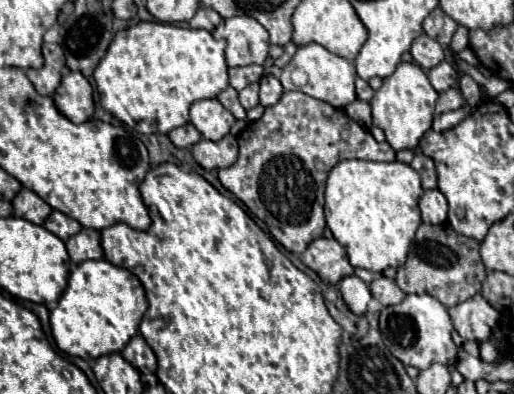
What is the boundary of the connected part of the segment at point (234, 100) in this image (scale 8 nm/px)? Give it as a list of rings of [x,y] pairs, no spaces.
[[[232,86],[224,88],[216,98],[218,98],[220,104],[222,104],[228,112],[232,112],[236,118],[246,118],[246,110],[240,106],[240,102],[238,102],[238,92],[236,92]]]

